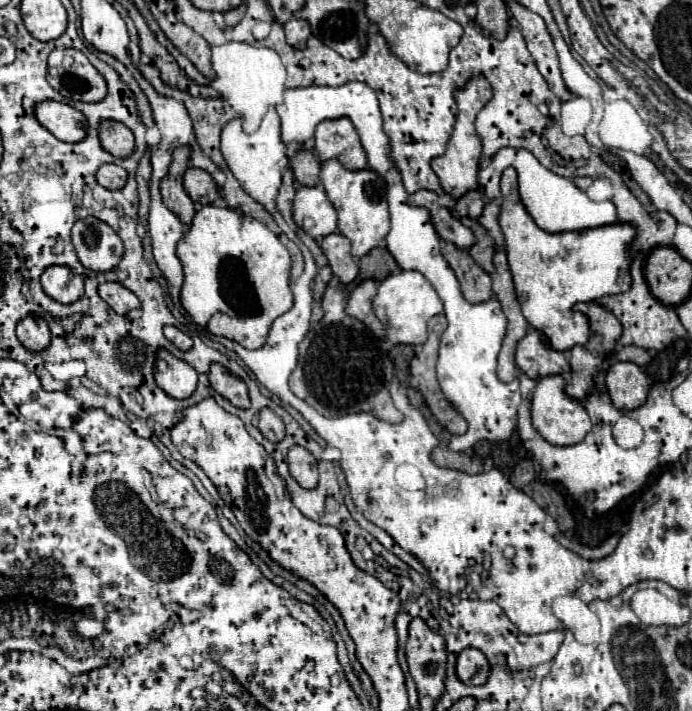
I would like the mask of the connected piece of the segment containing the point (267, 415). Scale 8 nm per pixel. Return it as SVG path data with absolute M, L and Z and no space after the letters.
M261 409L261 423L259 423L259 431L263 433L265 439L269 439L271 443L279 443L285 437L285 425L279 419L279 415L271 409Z

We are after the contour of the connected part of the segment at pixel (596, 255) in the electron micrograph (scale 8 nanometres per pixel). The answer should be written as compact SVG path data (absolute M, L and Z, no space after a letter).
M513 167L503 171L501 177L501 193L503 193L503 205L499 213L499 225L505 235L505 251L507 251L507 261L509 269L513 275L515 283L515 293L523 309L523 317L527 323L541 333L555 351L567 351L573 349L575 345L585 345L589 339L589 323L583 313L575 313L573 305L579 301L595 301L603 295L613 295L613 293L623 293L631 285L629 277L629 243L635 237L635 229L627 223L615 223L607 227L595 227L595 229L585 229L585 231L569 231L569 233L545 233L541 231L535 221L529 217L525 211L519 193L517 193L517 173Z

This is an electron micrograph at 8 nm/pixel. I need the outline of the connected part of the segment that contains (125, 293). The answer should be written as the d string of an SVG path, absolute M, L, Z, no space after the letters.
M101 283L99 285L99 295L119 315L127 315L129 311L139 309L139 305L141 305L137 295L131 293L129 289L125 289L121 283Z

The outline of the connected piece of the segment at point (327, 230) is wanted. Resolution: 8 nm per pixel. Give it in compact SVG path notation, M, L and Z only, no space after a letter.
M301 187L293 201L293 221L313 239L337 233L337 215L321 187Z

